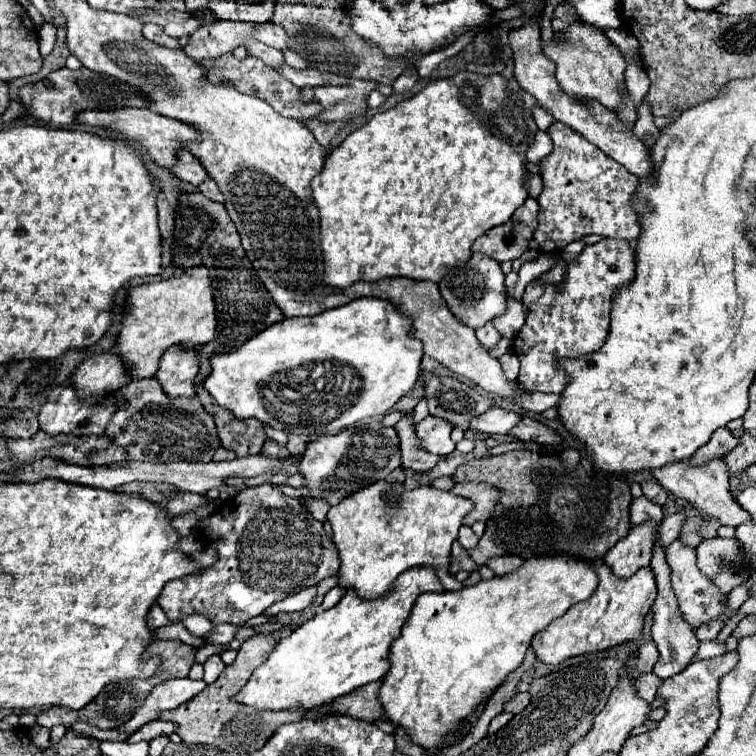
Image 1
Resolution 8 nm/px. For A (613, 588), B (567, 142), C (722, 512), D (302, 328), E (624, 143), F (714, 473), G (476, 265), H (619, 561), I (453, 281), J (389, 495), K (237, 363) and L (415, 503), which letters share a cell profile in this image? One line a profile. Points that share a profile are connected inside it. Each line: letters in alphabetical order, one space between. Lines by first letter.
A
B
C F
D K
E
G I
H
J L

